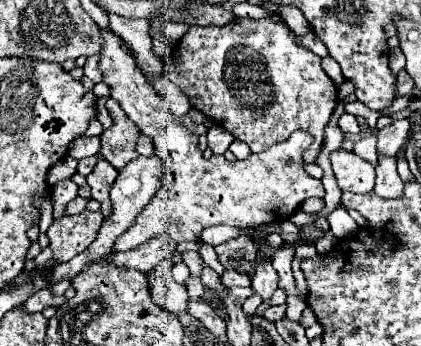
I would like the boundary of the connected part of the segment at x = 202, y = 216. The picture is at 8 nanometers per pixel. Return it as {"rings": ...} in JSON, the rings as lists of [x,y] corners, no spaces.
{"rings":[[[101,29],[101,33],[103,47],[99,51],[99,69],[103,73],[103,83],[143,135],[153,139],[155,151],[165,165],[165,177],[159,191],[141,211],[135,225],[117,239],[115,251],[135,249],[135,245],[141,245],[159,233],[167,233],[175,243],[201,241],[201,231],[209,225],[257,229],[261,225],[285,221],[309,197],[323,199],[325,189],[321,181],[313,179],[303,169],[303,151],[311,145],[311,135],[295,131],[285,143],[277,143],[243,161],[227,161],[223,155],[205,159],[197,149],[197,137],[173,119],[167,103],[147,83],[123,39],[109,29]]]}

